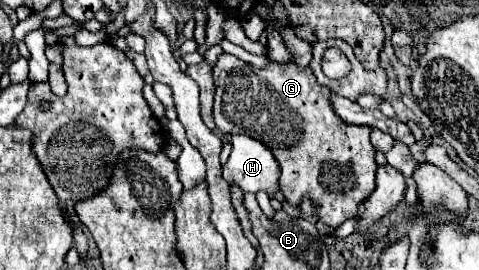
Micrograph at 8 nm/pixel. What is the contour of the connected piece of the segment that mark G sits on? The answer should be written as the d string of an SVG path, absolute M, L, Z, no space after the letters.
M221 54L213 68L215 78L215 124L225 134L249 134L263 140L281 166L279 188L291 206L299 206L307 196L315 208L317 218L329 226L341 226L345 220L359 214L359 204L373 192L375 186L375 148L369 142L369 126L345 124L337 118L329 104L329 90L317 84L311 68L297 64L277 66L269 62L265 68L255 68L233 54Z

